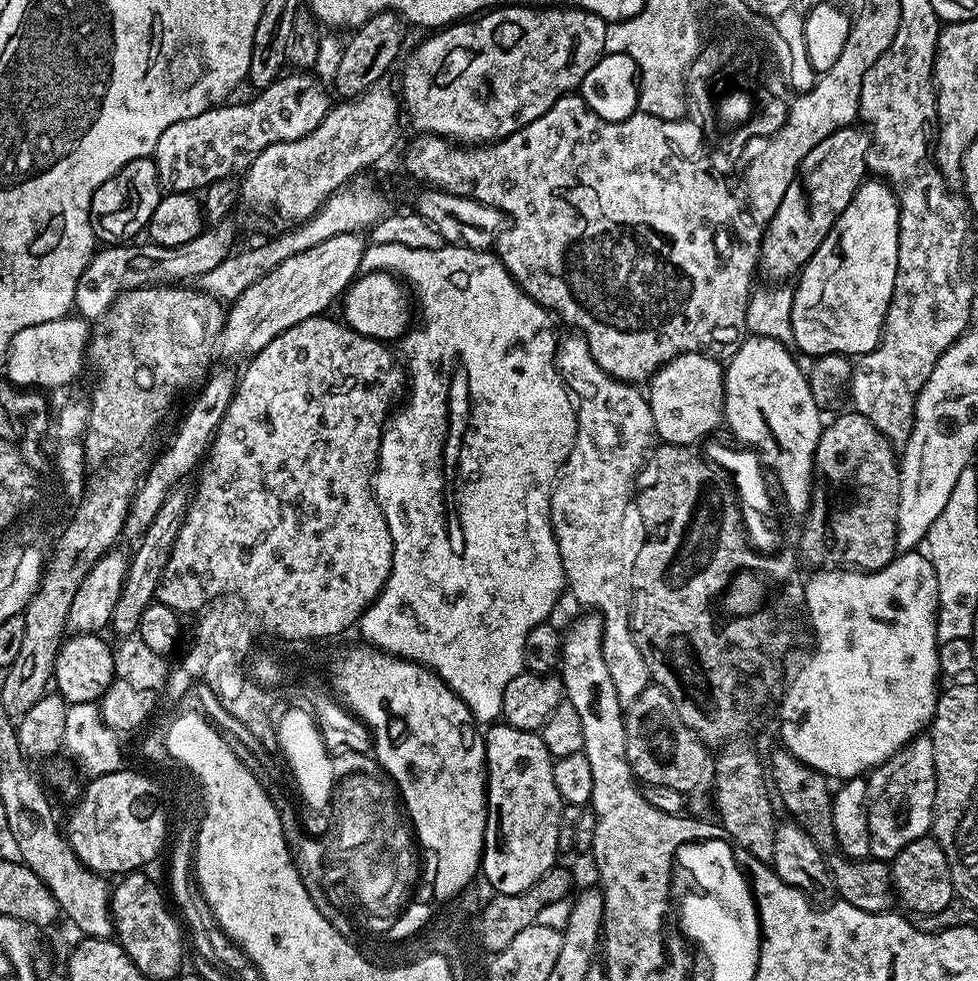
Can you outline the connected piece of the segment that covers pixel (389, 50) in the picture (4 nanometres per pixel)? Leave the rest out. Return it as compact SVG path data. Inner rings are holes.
M379 12L349 35L352 37L349 38L348 45L341 50L340 61L336 64L337 97L360 96L385 79L384 75L391 70L392 63L396 59L399 61L405 51L404 28L406 29L406 21L398 13Z

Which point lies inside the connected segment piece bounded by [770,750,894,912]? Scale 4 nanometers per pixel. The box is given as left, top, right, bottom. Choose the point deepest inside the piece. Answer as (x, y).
(804, 791)

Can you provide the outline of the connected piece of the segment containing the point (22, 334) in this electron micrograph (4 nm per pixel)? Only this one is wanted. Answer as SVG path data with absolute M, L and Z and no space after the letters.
M76 314L58 318L54 322L42 322L18 330L8 346L6 361L7 379L22 389L60 388L68 384L83 368L86 368L86 353L90 335L89 321Z

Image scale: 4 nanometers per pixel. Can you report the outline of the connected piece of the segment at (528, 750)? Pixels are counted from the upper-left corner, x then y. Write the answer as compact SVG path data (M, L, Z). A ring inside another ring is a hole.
M503 722L487 729L484 759L488 782L488 821L484 831L482 876L492 883L492 892L522 894L557 867L558 830L565 803L554 786L553 756L536 732L518 730Z

